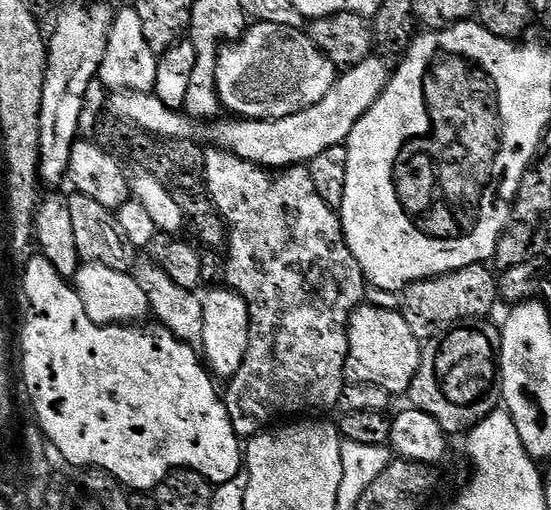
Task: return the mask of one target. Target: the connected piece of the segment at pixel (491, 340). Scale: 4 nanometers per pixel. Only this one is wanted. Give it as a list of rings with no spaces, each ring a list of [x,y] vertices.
[[[477,319],[475,321],[461,321],[459,325],[452,325],[436,337],[436,357],[432,359],[434,383],[444,401],[450,401],[450,407],[468,409],[468,407],[488,407],[493,413],[501,404],[500,391],[500,329],[491,325],[491,320]]]

